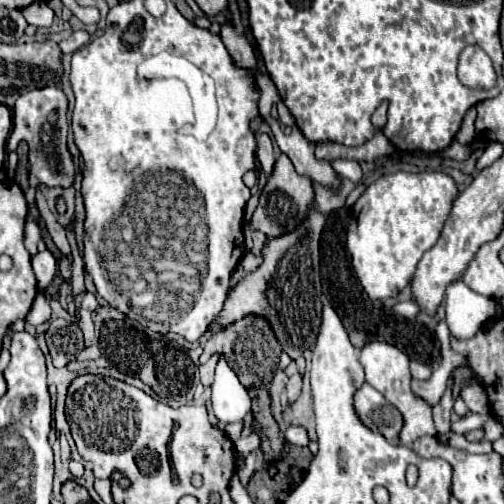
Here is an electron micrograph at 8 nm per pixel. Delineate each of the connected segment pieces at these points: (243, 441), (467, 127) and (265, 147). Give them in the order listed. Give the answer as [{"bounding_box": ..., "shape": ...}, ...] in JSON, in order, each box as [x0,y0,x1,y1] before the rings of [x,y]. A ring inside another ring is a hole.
[{"bounding_box":[234,428,256,456],"shape":[[[250,428],[244,430],[244,434],[240,436],[240,440],[234,442],[234,448],[236,448],[242,456],[254,452],[254,450],[256,450],[256,434],[254,434]]]},{"bounding_box":[456,106,476,144],"shape":[[[472,106],[466,114],[464,114],[464,120],[462,120],[462,126],[456,134],[456,142],[460,144],[470,144],[474,138],[476,138],[476,132],[474,132],[474,120],[476,120],[476,107]]]},{"bounding_box":[257,133,275,176],"shape":[[[266,133],[258,135],[257,141],[258,160],[262,166],[262,170],[264,170],[264,174],[266,174],[266,176],[270,176],[270,174],[272,174],[272,168],[274,168],[275,164],[273,142],[271,141],[270,136]]]}]

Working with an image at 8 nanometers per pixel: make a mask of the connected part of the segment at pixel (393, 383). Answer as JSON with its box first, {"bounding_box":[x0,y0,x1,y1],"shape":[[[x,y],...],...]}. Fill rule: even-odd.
{"bounding_box":[360,342,436,446],"shape":[[[368,342],[360,350],[360,364],[366,370],[368,384],[372,384],[378,392],[382,392],[384,398],[400,410],[400,414],[404,418],[404,428],[400,430],[400,442],[404,446],[410,446],[416,438],[422,438],[422,436],[436,436],[432,408],[410,386],[410,382],[412,382],[412,374],[410,374],[410,366],[408,366],[410,360],[404,352],[398,352],[396,346],[390,346],[386,342]]]}

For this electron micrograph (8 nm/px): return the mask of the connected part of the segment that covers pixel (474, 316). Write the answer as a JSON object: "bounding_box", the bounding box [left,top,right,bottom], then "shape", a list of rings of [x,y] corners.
{"bounding_box":[446,280,496,338],"shape":[[[462,280],[446,288],[446,322],[456,338],[472,338],[492,316],[496,304],[488,296],[472,292]]]}

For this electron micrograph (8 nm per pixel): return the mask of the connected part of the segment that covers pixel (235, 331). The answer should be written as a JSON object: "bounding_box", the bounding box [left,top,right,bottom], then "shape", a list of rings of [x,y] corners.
{"bounding_box":[202,316,282,388],"shape":[[[244,316],[242,320],[236,320],[236,324],[228,324],[228,328],[222,328],[220,332],[208,338],[202,352],[204,360],[208,360],[214,352],[226,356],[226,362],[238,374],[240,382],[246,388],[268,388],[274,370],[278,368],[282,348],[272,332],[272,326],[268,324],[268,320],[264,320],[264,316]]]}

